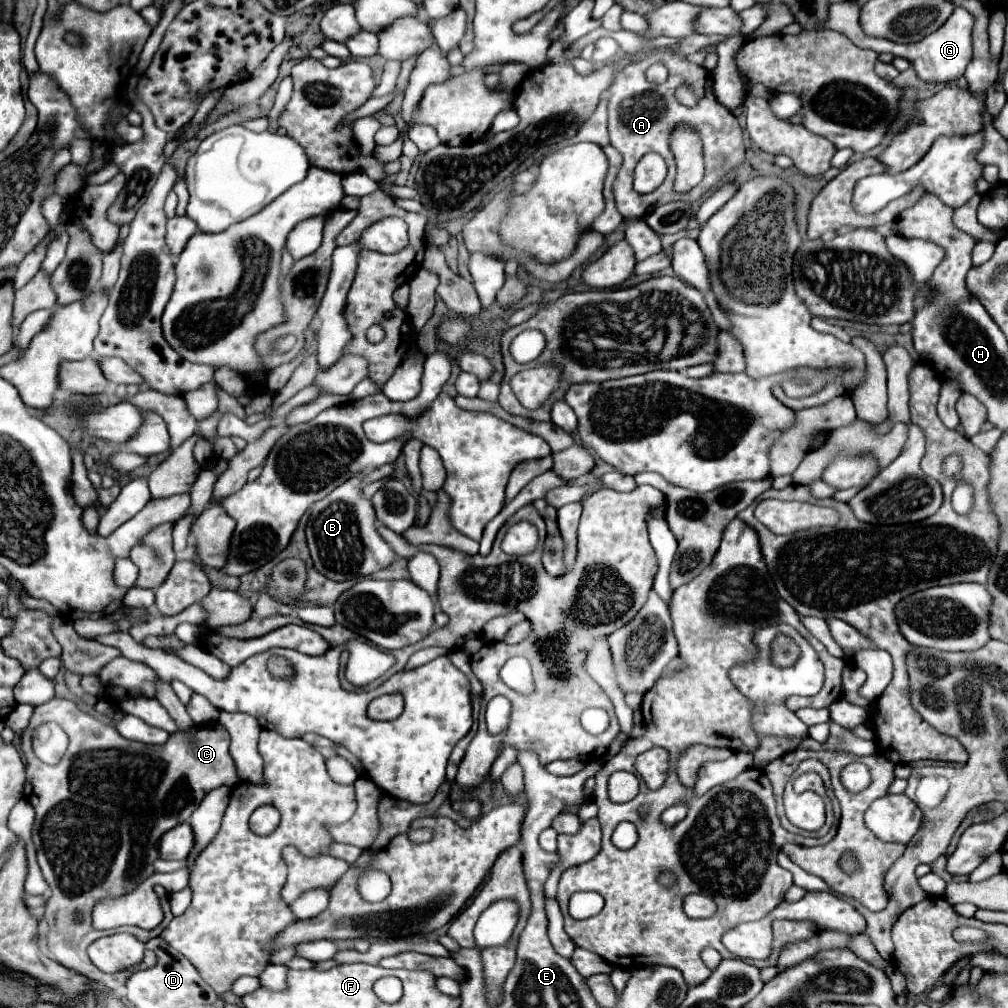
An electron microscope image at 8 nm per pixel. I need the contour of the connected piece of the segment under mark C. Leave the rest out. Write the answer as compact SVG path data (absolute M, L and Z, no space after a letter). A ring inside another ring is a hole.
M52 699L34 709L30 727L22 735L26 757L24 797L36 809L38 865L52 889L42 917L48 923L48 949L50 957L66 969L120 991L132 971L156 963L154 953L146 953L138 965L126 971L102 973L86 953L88 945L106 933L92 927L92 907L96 899L124 895L152 875L152 863L158 859L156 841L172 827L188 821L208 791L220 785L232 787L240 781L228 753L230 735L220 723L214 725L196 727L192 733L172 733L166 745L144 745L120 737L114 727L80 711L68 699ZM48 721L58 723L68 739L76 739L76 747L98 749L70 749L70 763L66 763L66 753L56 765L40 761L32 751L30 733ZM74 909L82 911L82 923L74 925Z

